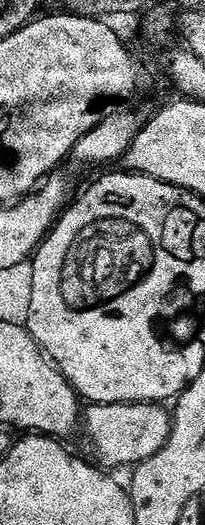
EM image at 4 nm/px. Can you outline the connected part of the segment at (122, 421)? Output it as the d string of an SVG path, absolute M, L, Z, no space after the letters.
M134 401L132 405L129 403L113 403L112 405L88 404L81 417L81 425L84 430L87 428L87 437L91 440L92 451L95 452L96 458L94 457L94 460L108 470L116 471L115 469L121 468L122 465L134 467L140 465L145 459L157 455L157 451L161 451L161 447L165 447L165 443L171 437L173 417L168 410L166 413L163 409L166 408L162 404L150 401Z

